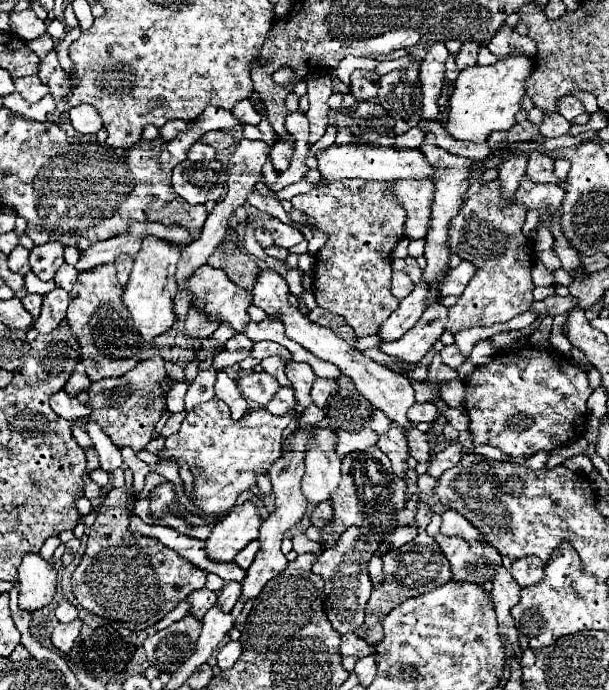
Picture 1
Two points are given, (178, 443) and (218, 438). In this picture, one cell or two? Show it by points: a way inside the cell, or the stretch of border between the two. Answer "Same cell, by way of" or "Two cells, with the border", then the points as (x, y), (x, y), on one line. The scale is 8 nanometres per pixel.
Same cell, by way of (208, 432)

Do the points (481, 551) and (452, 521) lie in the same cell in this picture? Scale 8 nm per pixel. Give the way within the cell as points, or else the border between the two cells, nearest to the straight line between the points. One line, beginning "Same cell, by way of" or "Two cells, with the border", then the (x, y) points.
Two cells, with the border (440, 533), (443, 534), (443, 536), (459, 537), (464, 538), (468, 541), (485, 540)

